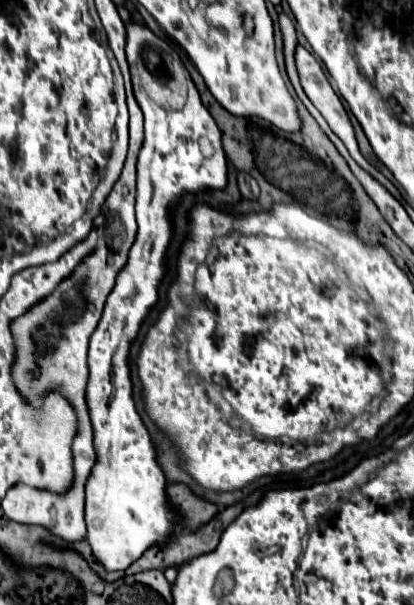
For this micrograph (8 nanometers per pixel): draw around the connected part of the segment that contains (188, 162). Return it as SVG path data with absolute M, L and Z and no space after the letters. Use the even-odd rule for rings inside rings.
M134 90L136 102L144 112L144 144L138 156L138 196L136 196L136 220L138 220L138 236L130 250L130 258L126 266L120 270L116 278L116 286L110 292L102 322L90 338L88 350L88 406L90 418L94 422L94 444L98 446L98 466L94 466L94 474L86 484L86 526L88 526L88 544L92 548L92 556L98 564L104 566L106 572L126 570L132 562L136 562L138 554L142 556L152 546L170 544L176 536L176 526L184 522L184 516L174 510L166 496L166 474L158 464L158 450L152 442L148 428L144 426L136 402L132 396L132 380L130 380L130 346L134 344L142 322L150 314L150 308L158 304L158 288L168 270L168 252L166 246L172 238L172 210L180 204L182 192L204 192L204 190L224 190L228 186L228 160L222 148L222 134L210 118L210 112L204 108L198 90L188 90L188 100L182 110L164 110L158 106L146 90ZM206 136L214 144L214 154L204 158L198 146L198 138ZM150 258L166 258L166 264L152 262Z

